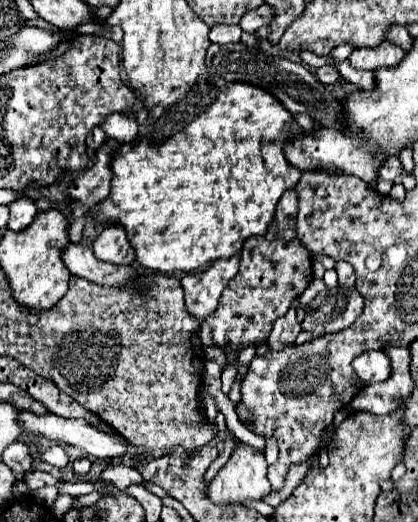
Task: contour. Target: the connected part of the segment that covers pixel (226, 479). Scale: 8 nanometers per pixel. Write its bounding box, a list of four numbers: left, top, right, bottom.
[207,443,271,505]

